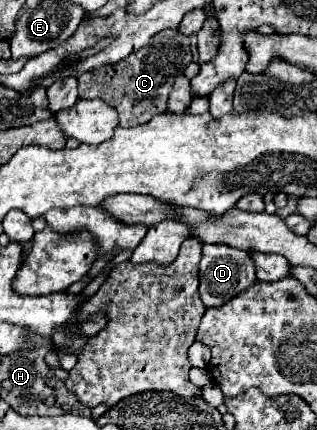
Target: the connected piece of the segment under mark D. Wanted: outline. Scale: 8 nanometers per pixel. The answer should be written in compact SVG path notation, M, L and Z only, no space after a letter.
M205 245L203 247L199 279L201 279L199 293L207 307L217 307L217 305L223 305L225 301L231 301L237 293L245 291L249 285L253 285L257 281L255 265L253 265L249 253L241 251L241 249L233 249L229 245Z

